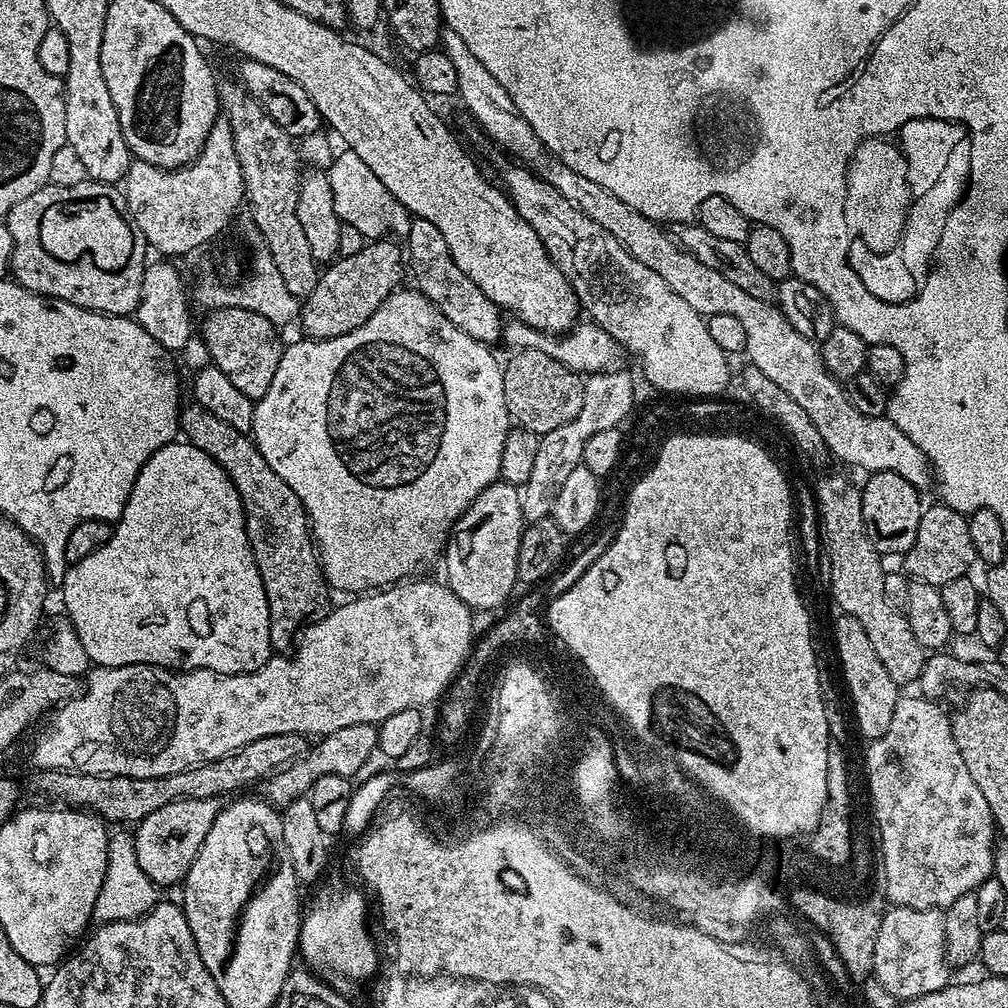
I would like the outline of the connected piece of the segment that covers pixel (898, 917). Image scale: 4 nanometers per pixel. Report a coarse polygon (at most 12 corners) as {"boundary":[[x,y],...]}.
{"boundary":[[941,909],[883,913],[872,975],[898,1002],[950,982]]}

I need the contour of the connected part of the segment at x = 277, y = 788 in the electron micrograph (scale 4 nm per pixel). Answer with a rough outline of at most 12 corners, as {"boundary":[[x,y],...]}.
{"boundary":[[377,725],[342,726],[263,781],[268,803],[307,796],[349,778],[378,752]]}

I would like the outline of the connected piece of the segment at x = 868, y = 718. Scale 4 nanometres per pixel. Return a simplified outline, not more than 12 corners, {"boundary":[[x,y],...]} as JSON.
{"boundary":[[837,615],[851,715],[871,742],[890,730],[898,686],[862,622]]}

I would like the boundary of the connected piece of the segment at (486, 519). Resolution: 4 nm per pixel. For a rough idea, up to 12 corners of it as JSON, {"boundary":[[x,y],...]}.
{"boundary":[[503,482],[460,516],[442,553],[449,590],[477,613],[518,588],[525,527]]}

